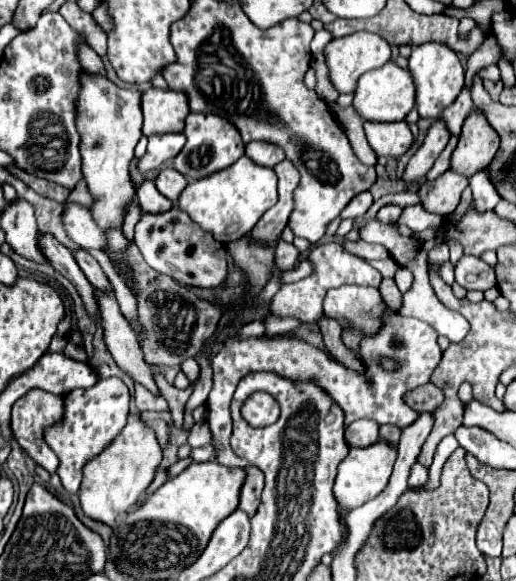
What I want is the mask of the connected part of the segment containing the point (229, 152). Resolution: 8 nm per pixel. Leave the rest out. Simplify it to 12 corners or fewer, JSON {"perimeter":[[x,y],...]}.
{"perimeter":[[190,113],[174,167],[202,179],[244,155],[238,129]]}

